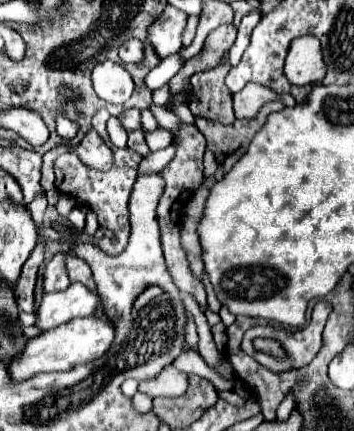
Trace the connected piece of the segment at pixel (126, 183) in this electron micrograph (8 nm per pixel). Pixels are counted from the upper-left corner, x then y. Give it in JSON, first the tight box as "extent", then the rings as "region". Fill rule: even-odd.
{"extent":[54,110,142,256],"region":[[[99,110],[92,118],[92,128],[100,134],[104,142],[113,151],[114,166],[112,166],[112,170],[97,172],[97,170],[87,168],[82,164],[76,153],[68,151],[59,156],[54,162],[54,184],[59,192],[68,196],[74,196],[76,200],[84,202],[92,212],[96,212],[98,222],[100,222],[102,228],[112,228],[116,232],[118,242],[112,242],[110,238],[102,238],[98,242],[98,248],[102,252],[106,252],[110,256],[116,256],[128,244],[128,236],[130,236],[130,232],[128,232],[128,196],[132,192],[132,184],[134,184],[134,178],[136,178],[136,172],[138,172],[138,164],[140,164],[142,158],[140,158],[140,154],[136,154],[130,148],[121,149],[113,146],[106,130],[106,123],[110,117],[111,115],[108,111]]]}

